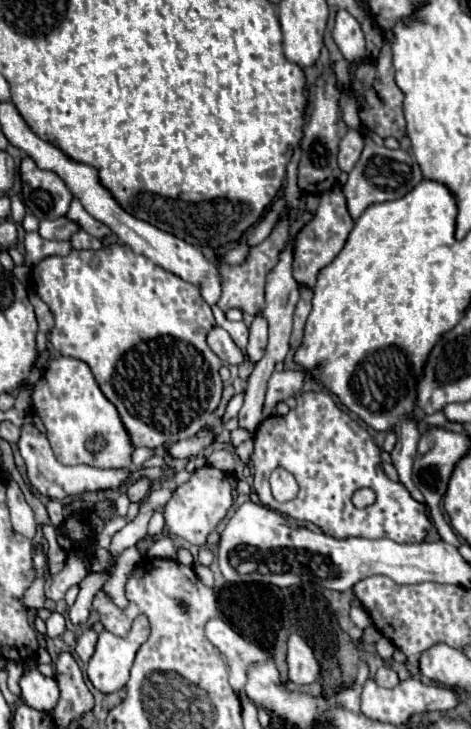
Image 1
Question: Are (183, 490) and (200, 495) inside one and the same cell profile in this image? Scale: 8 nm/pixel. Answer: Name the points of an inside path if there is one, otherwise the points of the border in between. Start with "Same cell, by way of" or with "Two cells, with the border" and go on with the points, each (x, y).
Same cell, by way of (190, 495)

